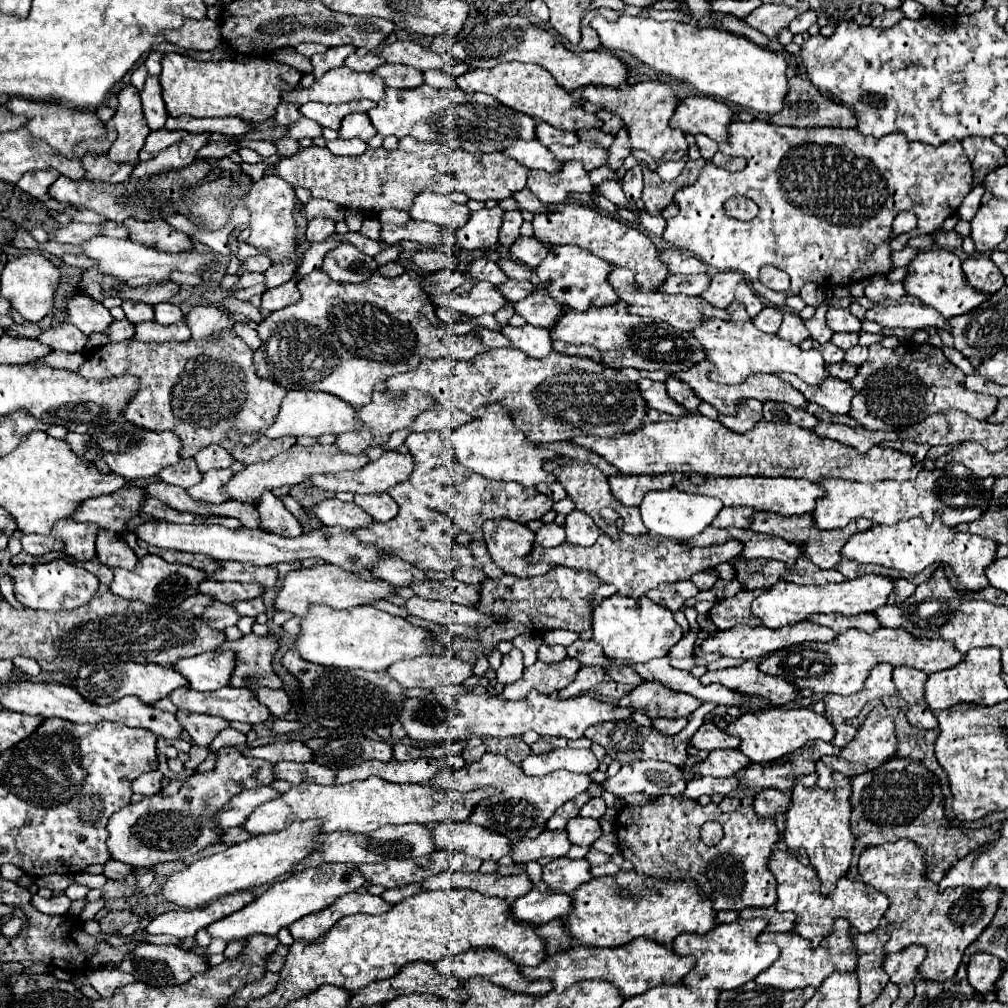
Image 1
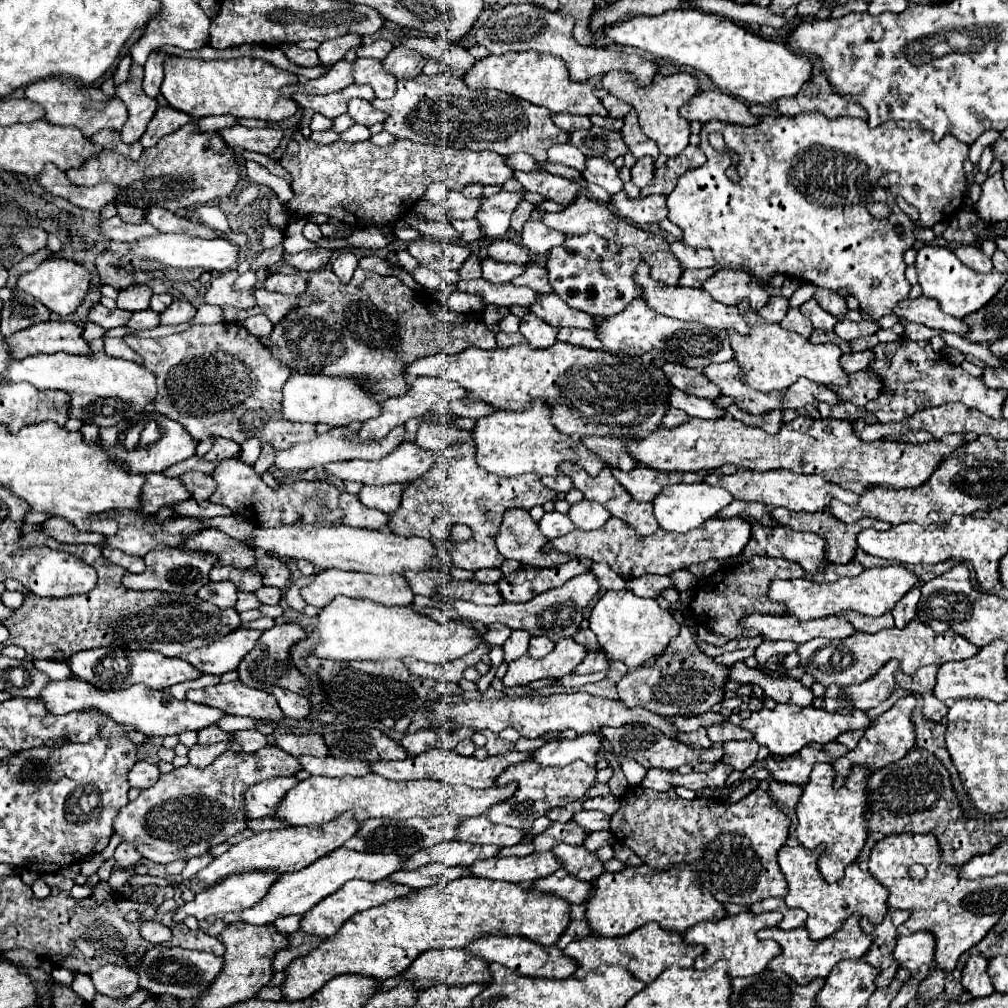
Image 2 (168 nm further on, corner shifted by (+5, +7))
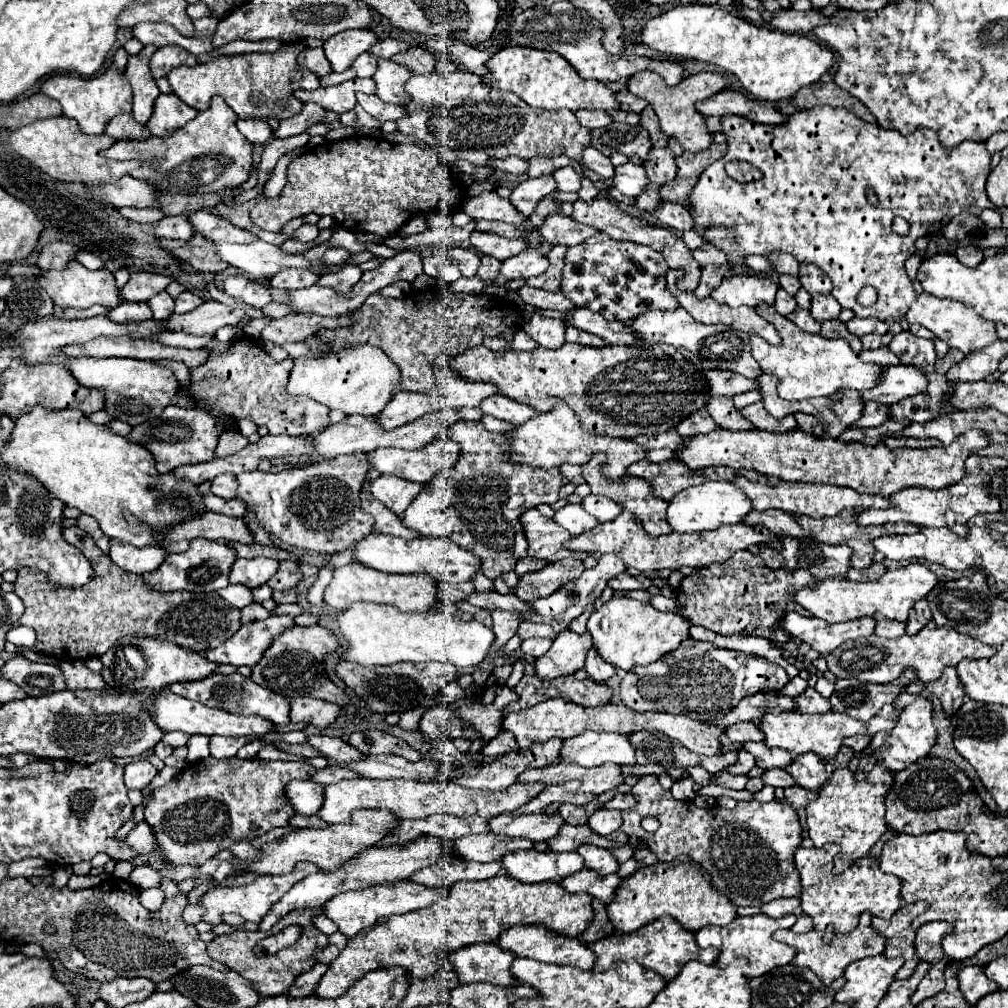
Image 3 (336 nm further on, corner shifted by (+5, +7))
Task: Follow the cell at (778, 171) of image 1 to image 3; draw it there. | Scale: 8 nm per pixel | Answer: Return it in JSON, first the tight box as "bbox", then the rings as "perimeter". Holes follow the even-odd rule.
{"bbox":[690,105,1000,321],"perimeter":[[[826,105],[796,111],[784,125],[750,123],[750,119],[726,115],[722,117],[722,127],[728,135],[728,151],[700,175],[690,197],[690,213],[696,221],[694,231],[708,243],[726,251],[732,263],[742,263],[746,255],[770,255],[774,251],[790,253],[798,263],[816,263],[834,283],[832,295],[836,301],[844,309],[854,311],[856,317],[876,317],[880,321],[904,317],[916,299],[916,291],[904,269],[904,261],[916,253],[914,241],[938,233],[958,213],[980,215],[984,209],[1000,211],[990,203],[984,187],[986,173],[992,169],[992,155],[984,143],[966,141],[958,145],[958,149],[948,151],[930,129],[916,129],[910,135],[900,135],[898,131],[886,131],[866,123],[846,109]],[[732,159],[752,163],[764,177],[754,183],[730,179],[724,165]],[[866,189],[874,189],[878,197],[876,205],[868,203]],[[896,215],[910,223],[910,233],[898,235],[892,231],[892,219]],[[866,285],[878,291],[878,301],[872,307],[862,307],[856,301],[856,295]]]}

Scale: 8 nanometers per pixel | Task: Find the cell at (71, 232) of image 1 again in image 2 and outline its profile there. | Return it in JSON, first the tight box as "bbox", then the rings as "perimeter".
{"bbox":[100,217,158,241],"perimeter":[[[112,217],[112,219],[102,221],[100,223],[100,231],[110,241],[132,241],[132,239],[142,237],[142,235],[158,235],[156,229],[148,227],[148,223],[130,225],[130,223],[124,223],[120,217]]]}

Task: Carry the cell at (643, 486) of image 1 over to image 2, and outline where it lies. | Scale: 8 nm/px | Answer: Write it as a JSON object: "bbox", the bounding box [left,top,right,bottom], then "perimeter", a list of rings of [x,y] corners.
{"bbox":[612,465,704,501],"perimeter":[[[638,465],[632,471],[612,469],[612,475],[622,483],[622,487],[636,501],[652,501],[664,487],[672,483],[694,483],[700,481],[704,473],[664,473],[650,467]]]}

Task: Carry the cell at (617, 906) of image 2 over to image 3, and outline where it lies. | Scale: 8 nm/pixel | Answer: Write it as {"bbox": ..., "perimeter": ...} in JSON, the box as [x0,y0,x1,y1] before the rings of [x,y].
{"bbox":[606,857,738,933],"perimeter":[[[688,857],[642,867],[622,881],[616,899],[606,905],[606,911],[618,933],[632,933],[662,915],[672,915],[688,931],[698,931],[706,925],[722,927],[738,917],[730,899],[720,893],[716,897],[716,887],[706,879],[702,867],[698,867],[698,863]]]}

